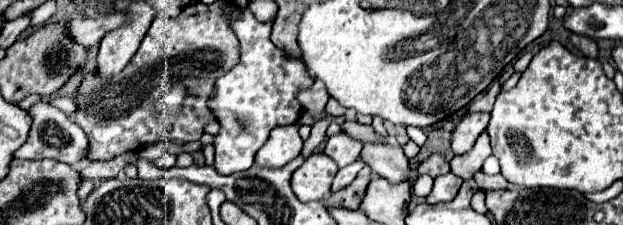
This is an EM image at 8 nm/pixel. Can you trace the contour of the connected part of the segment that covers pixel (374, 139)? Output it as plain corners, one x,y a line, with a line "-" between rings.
347,121
345,123
345,133
347,135
351,135
353,139
357,139
357,141
369,141
369,143
379,143
381,139
373,133
373,127
371,125
361,125
361,123
357,123
357,121

